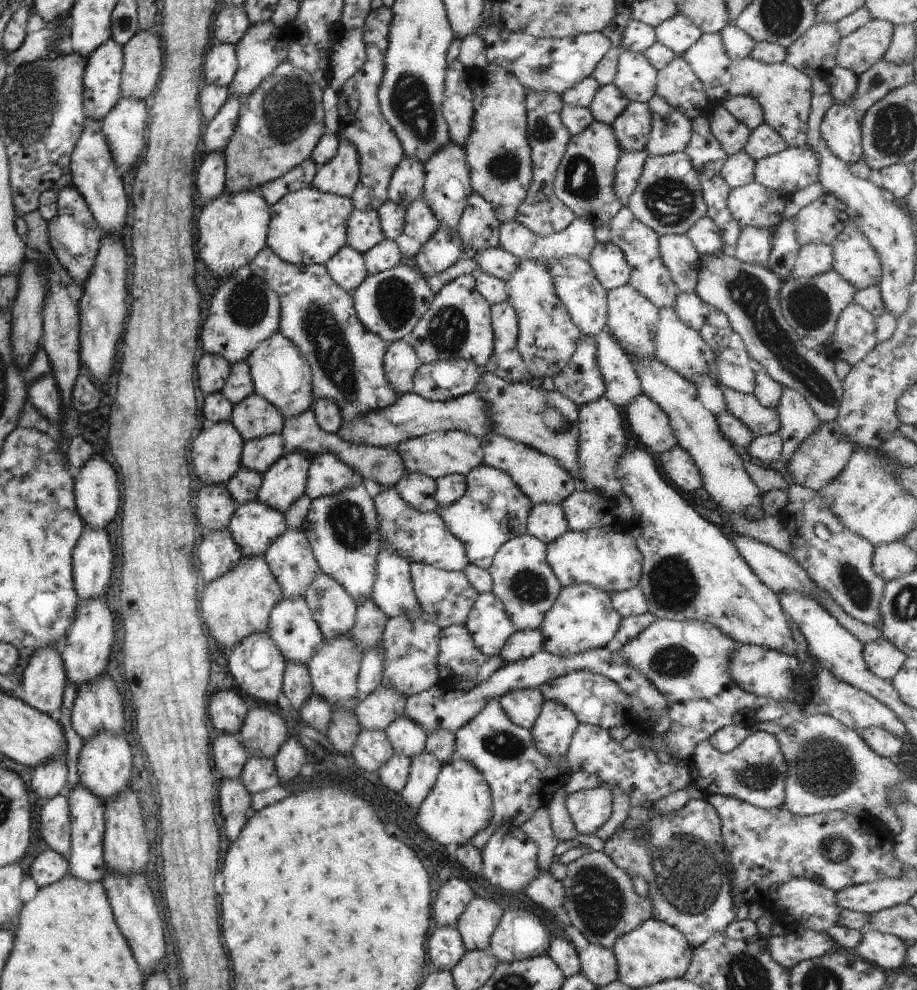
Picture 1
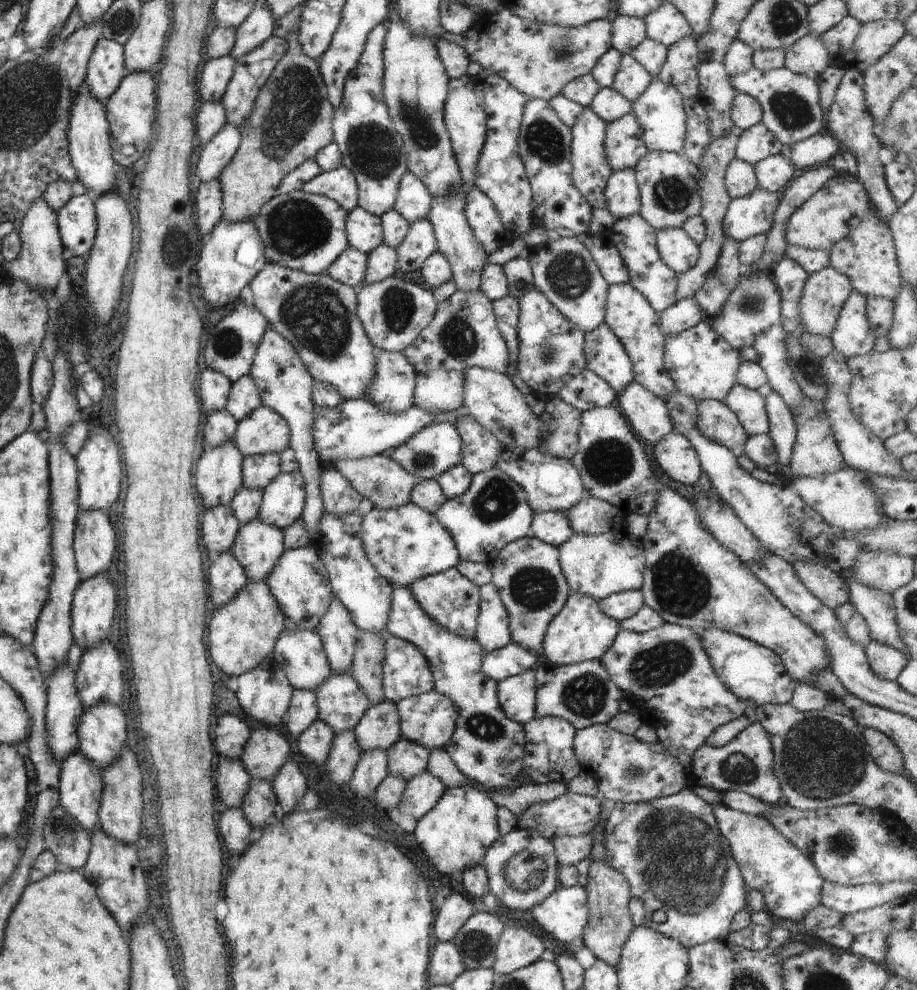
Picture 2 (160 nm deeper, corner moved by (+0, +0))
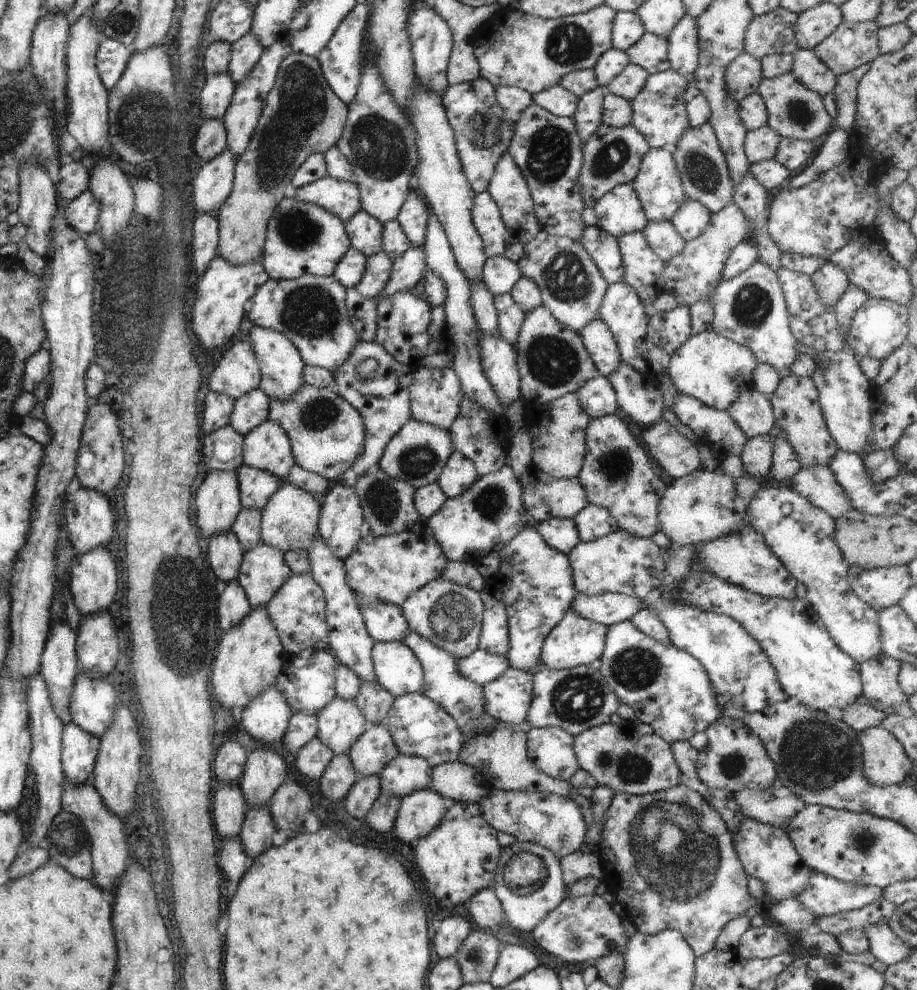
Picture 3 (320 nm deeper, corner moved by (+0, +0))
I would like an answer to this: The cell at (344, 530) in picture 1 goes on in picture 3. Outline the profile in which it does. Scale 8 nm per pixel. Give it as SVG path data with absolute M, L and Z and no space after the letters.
M381 603L362 607L360 612L367 634L374 643L402 640L408 634L408 626L398 606Z

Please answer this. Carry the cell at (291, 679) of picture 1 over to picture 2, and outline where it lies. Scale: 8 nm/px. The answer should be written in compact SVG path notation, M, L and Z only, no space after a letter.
M293 688L284 717L287 732L291 736L299 736L316 719L317 708L314 691L307 690L307 688Z

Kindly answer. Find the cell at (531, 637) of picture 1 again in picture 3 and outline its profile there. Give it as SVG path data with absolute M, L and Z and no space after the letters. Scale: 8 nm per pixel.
M478 648L466 657L456 659L456 671L467 680L482 685L499 676L509 667L506 658L483 652Z

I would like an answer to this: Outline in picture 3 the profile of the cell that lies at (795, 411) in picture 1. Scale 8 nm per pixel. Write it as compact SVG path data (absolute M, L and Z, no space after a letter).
M755 261L737 276L726 281L720 280L710 294L710 300L712 302L712 323L710 328L713 331L739 346L743 345L748 348L756 358L757 364L768 364L781 376L791 374L789 368L793 365L794 358L798 352L795 350L795 339L792 337L788 327L786 304L778 283L776 271L772 271L768 266Z

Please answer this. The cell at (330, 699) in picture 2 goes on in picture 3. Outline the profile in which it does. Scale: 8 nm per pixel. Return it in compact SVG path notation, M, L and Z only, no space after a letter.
M334 697L315 717L316 738L332 752L332 756L346 755L351 745L370 727L353 699Z

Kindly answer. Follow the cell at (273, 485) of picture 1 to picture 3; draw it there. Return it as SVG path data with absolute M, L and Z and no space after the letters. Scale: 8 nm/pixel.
M289 483L279 486L260 510L260 542L282 553L291 549L307 551L316 534L319 509L320 504L310 494Z

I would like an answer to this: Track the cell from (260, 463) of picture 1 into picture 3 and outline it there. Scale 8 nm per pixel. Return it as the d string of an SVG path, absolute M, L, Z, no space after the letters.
M243 464L235 473L240 508L260 512L271 495L278 489L279 482L273 475L256 471Z

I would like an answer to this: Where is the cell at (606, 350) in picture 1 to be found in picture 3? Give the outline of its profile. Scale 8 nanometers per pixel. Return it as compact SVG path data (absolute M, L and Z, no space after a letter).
M599 318L590 320L576 332L599 375L606 378L621 361L617 345L607 325Z

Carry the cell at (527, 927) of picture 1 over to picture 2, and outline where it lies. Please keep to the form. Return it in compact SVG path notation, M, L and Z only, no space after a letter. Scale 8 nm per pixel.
M523 927L505 928L495 946L494 974L510 974L541 959L545 948L541 939Z

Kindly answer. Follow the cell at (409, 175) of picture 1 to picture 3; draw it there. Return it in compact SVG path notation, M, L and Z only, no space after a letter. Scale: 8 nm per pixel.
M409 190L396 216L409 246L413 248L423 246L426 233L426 210L422 203L423 196L418 194L417 190Z

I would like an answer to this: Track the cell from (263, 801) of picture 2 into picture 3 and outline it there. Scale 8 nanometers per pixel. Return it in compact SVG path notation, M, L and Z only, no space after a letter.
M267 807L247 808L239 834L238 842L243 852L251 858L261 854L265 848L271 846L271 836L275 832L274 822Z

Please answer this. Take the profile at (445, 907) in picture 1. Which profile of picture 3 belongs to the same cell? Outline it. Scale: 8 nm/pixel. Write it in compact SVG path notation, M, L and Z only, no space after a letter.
M459 915L445 918L433 936L433 952L440 959L451 959L467 938L472 925Z

